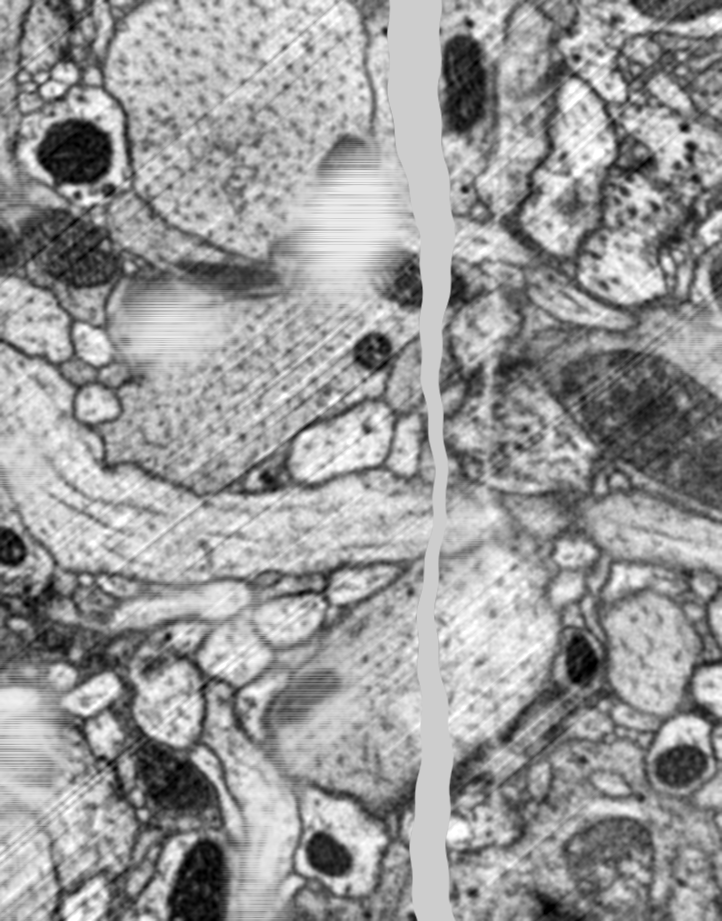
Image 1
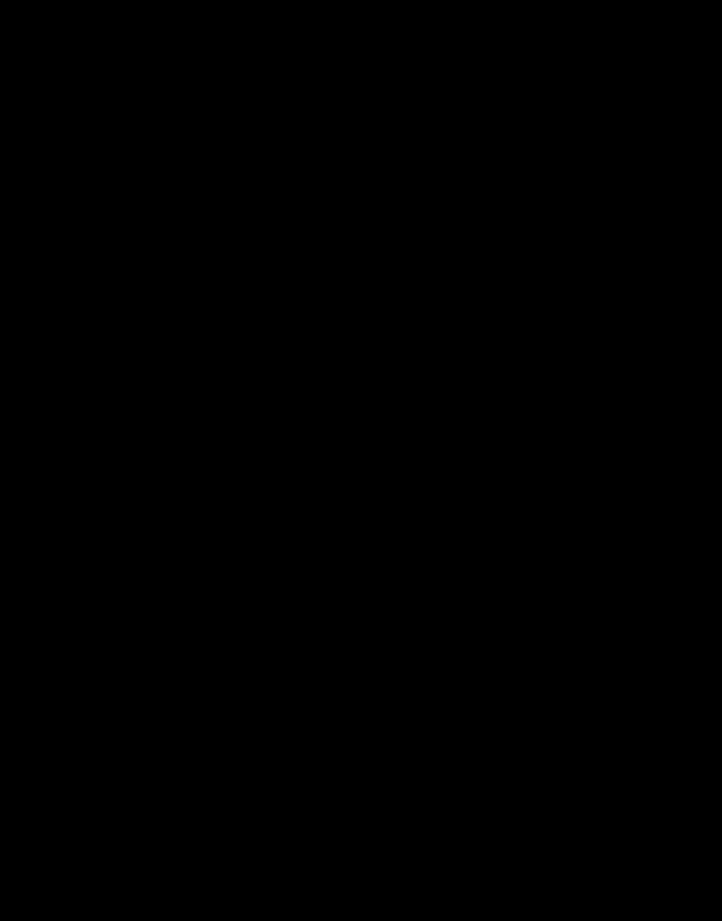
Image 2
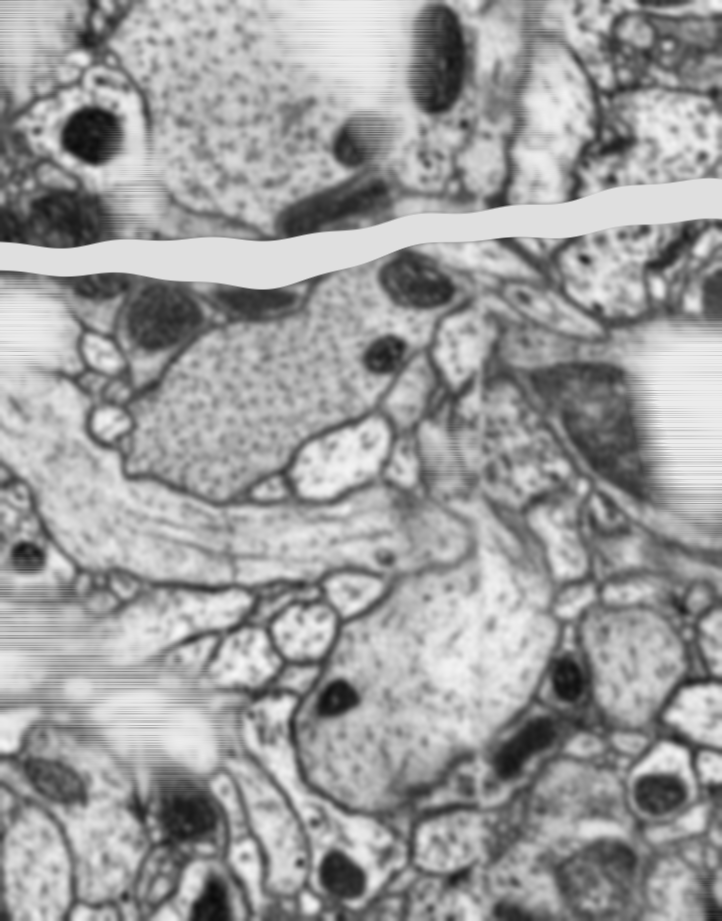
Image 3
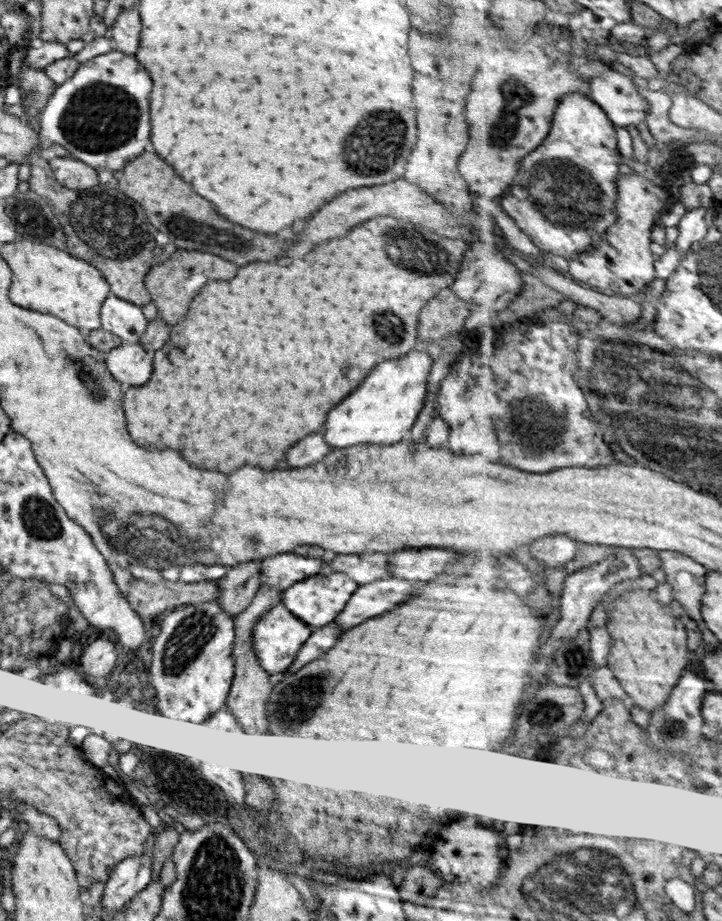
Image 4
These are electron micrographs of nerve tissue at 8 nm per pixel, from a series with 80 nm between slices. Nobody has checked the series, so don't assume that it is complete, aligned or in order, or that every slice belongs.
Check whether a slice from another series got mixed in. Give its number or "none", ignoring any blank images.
none

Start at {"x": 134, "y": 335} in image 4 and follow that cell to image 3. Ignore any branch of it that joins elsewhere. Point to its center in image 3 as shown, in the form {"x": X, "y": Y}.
{"x": 100, "y": 352}

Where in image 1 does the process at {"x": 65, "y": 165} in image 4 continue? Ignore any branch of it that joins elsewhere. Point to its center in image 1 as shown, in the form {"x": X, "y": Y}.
{"x": 39, "y": 197}

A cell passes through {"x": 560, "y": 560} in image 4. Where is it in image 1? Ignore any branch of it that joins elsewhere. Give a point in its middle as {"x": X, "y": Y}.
{"x": 574, "y": 552}

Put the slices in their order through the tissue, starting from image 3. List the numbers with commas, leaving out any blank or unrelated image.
3, 1, 4

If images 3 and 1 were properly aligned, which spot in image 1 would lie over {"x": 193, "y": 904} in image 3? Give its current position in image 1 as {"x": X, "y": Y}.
{"x": 180, "y": 883}

